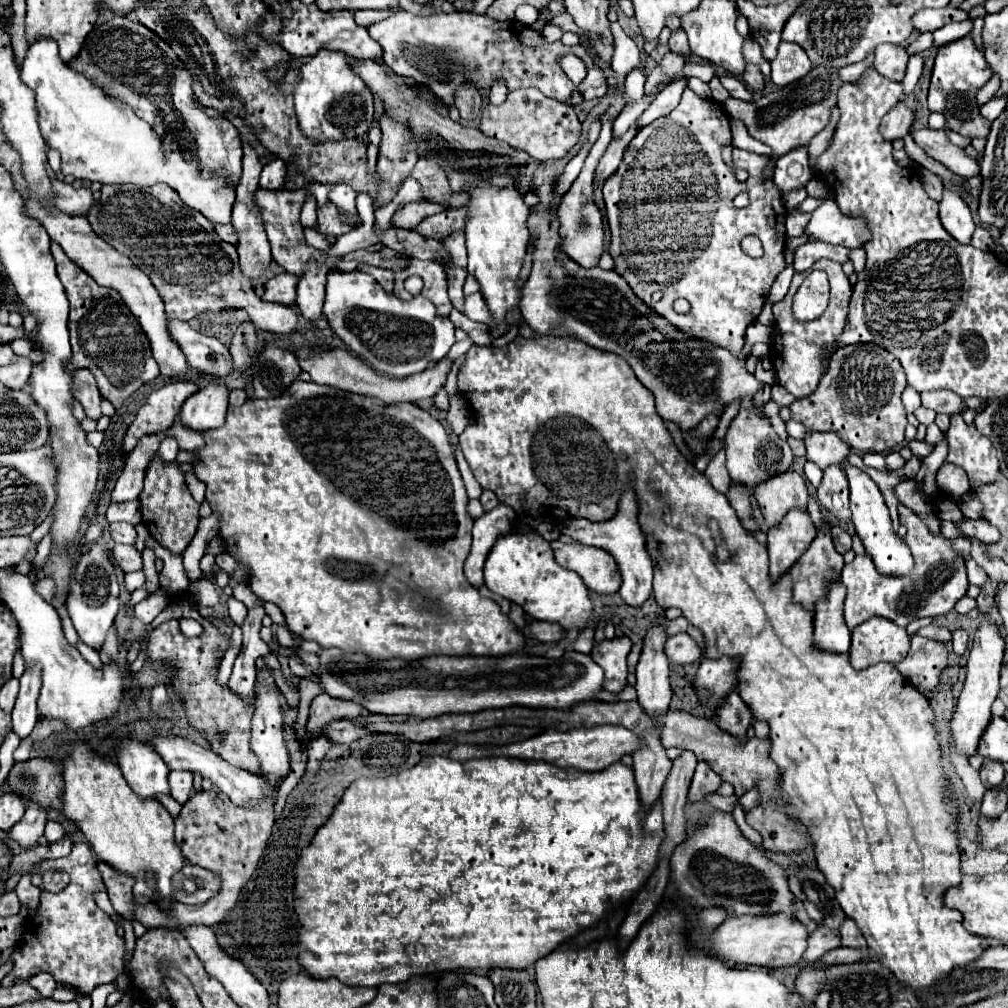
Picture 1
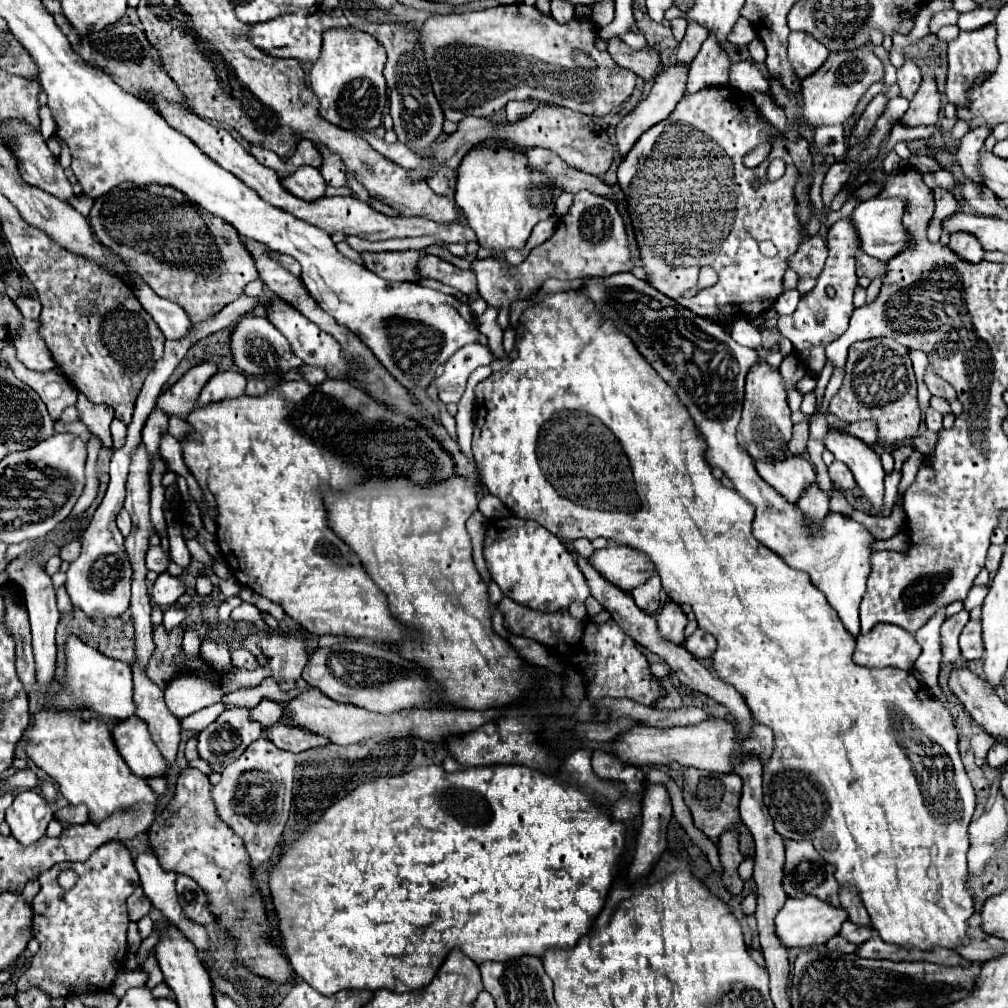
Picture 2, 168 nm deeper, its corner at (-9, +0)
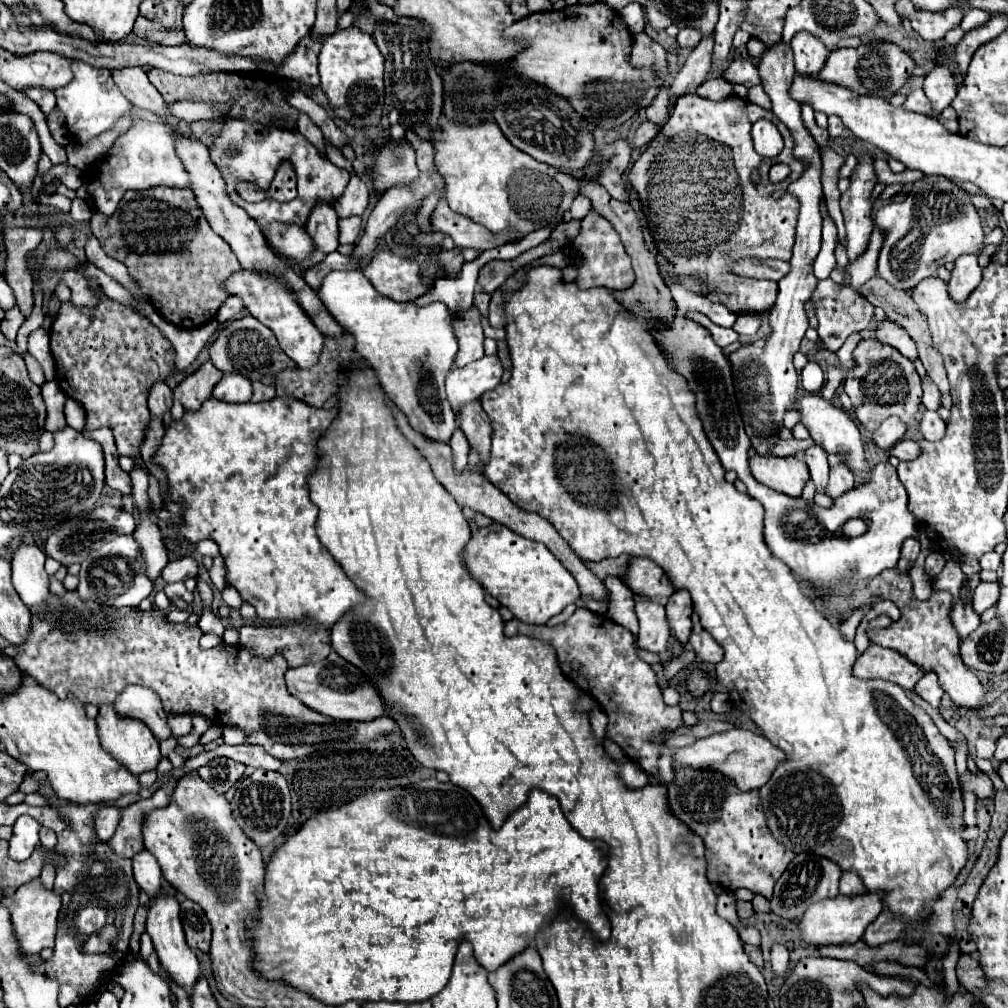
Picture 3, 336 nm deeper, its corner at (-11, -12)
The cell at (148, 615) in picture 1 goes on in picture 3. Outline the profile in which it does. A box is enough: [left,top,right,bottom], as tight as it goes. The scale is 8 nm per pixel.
[164,582,192,602]

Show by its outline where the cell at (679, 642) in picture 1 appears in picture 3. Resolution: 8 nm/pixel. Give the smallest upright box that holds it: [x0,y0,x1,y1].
[690,632,724,664]

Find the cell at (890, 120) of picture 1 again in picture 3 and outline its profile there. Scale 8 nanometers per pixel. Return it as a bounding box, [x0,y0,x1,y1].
[924,68,956,118]

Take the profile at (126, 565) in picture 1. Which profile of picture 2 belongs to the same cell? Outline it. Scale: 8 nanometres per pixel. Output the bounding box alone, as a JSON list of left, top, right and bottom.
[146,546,172,574]

